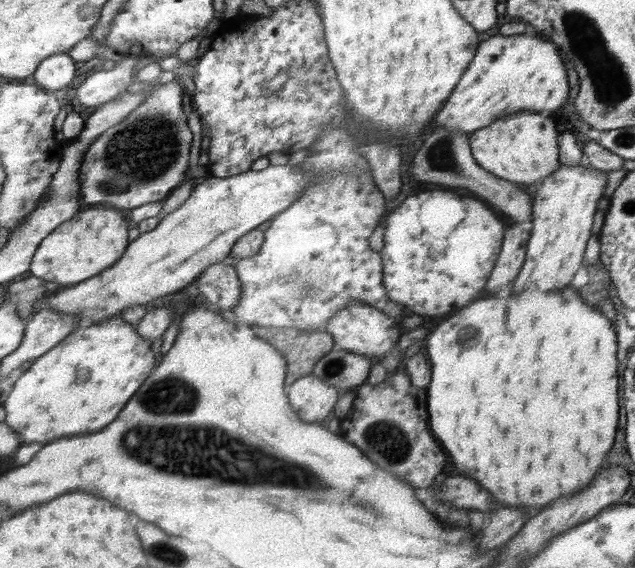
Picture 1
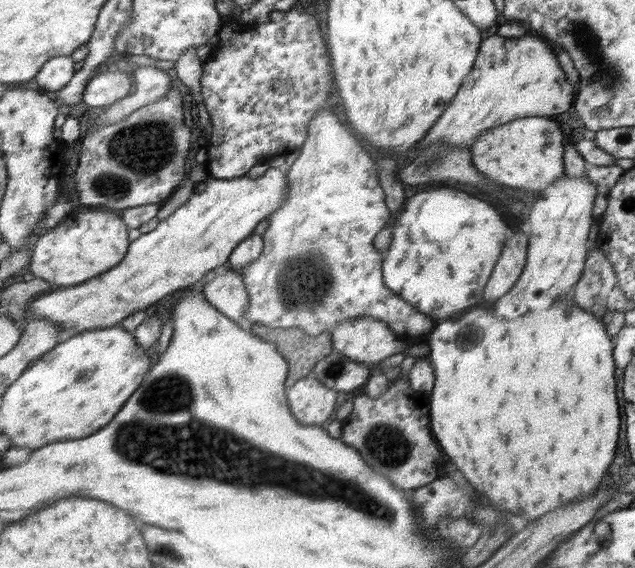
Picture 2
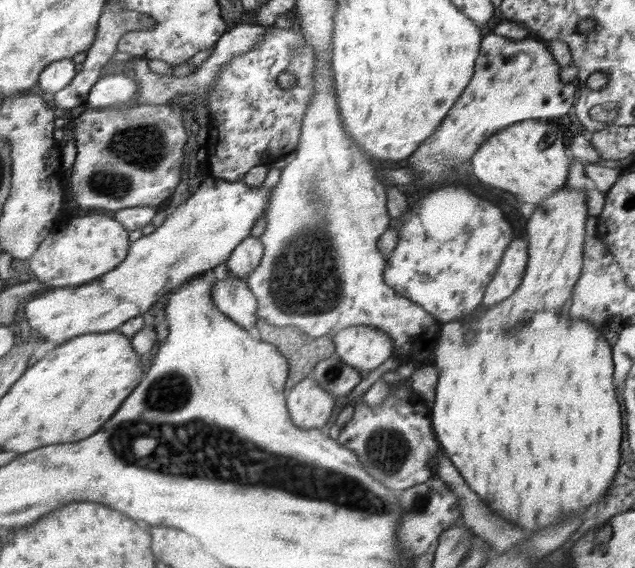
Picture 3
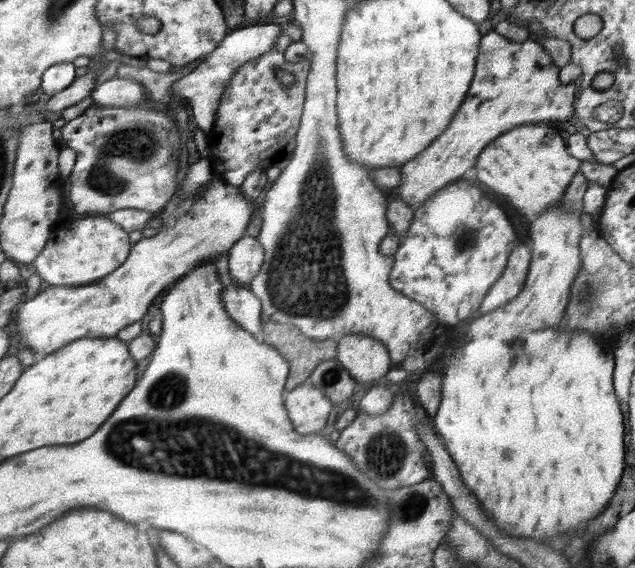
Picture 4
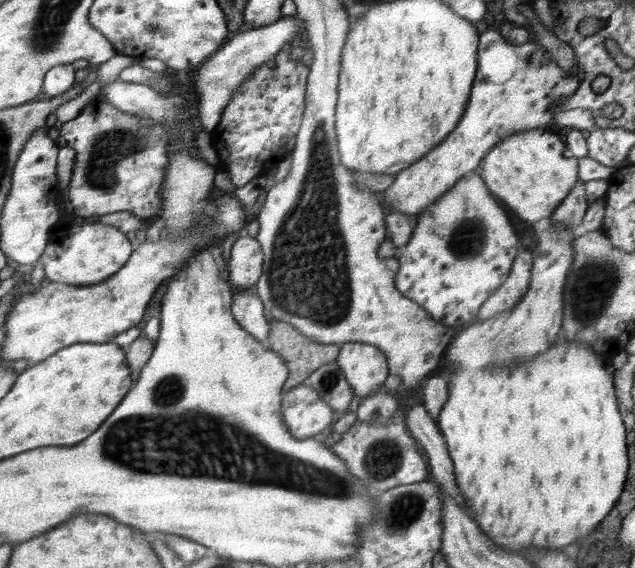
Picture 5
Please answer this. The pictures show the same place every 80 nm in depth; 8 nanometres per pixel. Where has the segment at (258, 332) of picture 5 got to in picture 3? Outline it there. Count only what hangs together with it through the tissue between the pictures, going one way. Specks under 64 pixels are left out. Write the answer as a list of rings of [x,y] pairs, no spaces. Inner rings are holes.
[[[230,274],[226,279],[216,280],[214,301],[228,318],[255,332],[257,300],[244,279]]]

